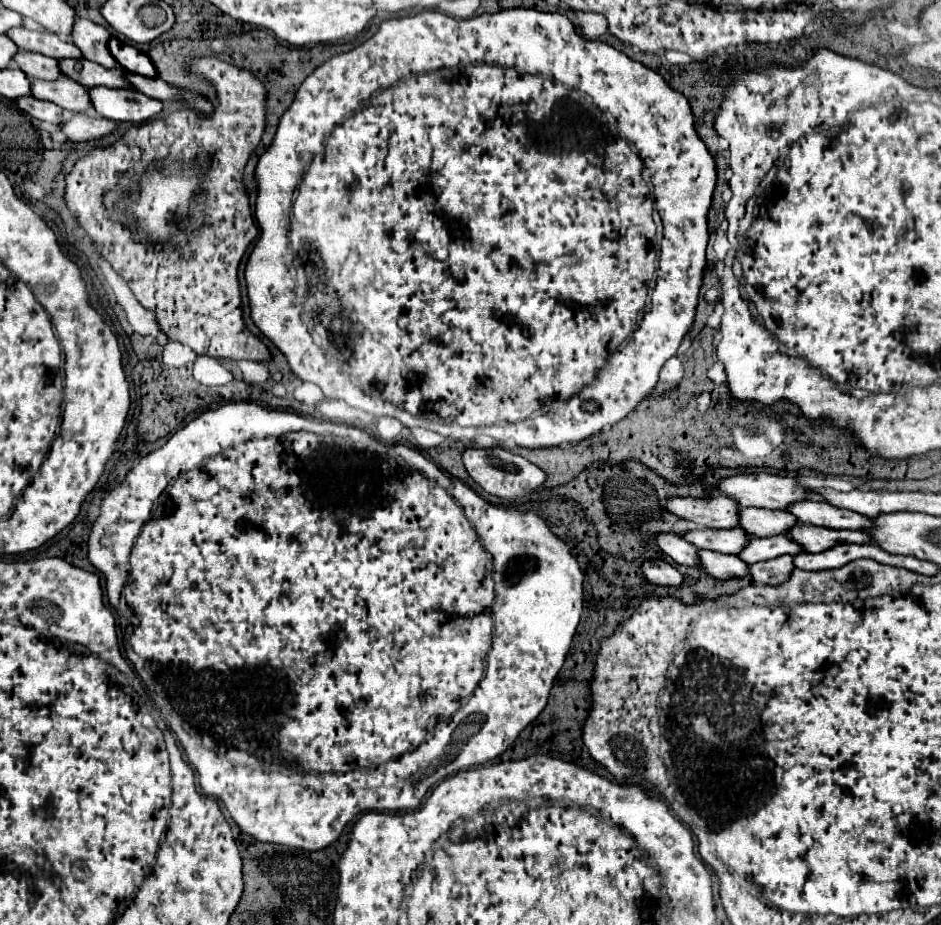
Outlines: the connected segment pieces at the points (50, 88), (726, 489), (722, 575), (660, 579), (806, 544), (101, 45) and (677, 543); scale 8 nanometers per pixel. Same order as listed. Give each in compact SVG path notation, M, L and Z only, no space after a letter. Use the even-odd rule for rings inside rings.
M61 77L59 81L31 81L31 95L73 113L83 113L91 107L89 89L67 77Z
M749 473L719 479L717 489L721 495L735 499L741 507L785 509L793 501L819 499L807 487L795 483L793 479L769 473Z
M699 551L699 569L715 579L731 579L731 577L745 577L749 567L735 555L723 555L715 551Z
M647 559L647 561L643 561L641 571L643 571L645 579L655 583L655 585L677 587L677 585L683 583L683 575L675 567L671 567L669 563L665 563L663 559Z
M795 525L787 537L795 539L795 543L801 545L803 551L807 553L821 553L825 549L831 549L841 543L867 543L869 535L867 533L855 533L849 529L827 529L827 527L815 527L815 525Z
M75 17L75 25L71 31L71 41L73 45L79 47L79 51L83 53L83 57L87 61L95 61L99 65L103 65L105 69L113 69L117 63L113 61L109 49L107 49L107 41L109 41L109 31L89 19L81 19Z
M655 533L655 543L659 545L659 549L669 555L673 561L681 563L681 565L689 565L689 567L697 567L697 549L695 545L687 543L683 537L675 535L675 533Z

